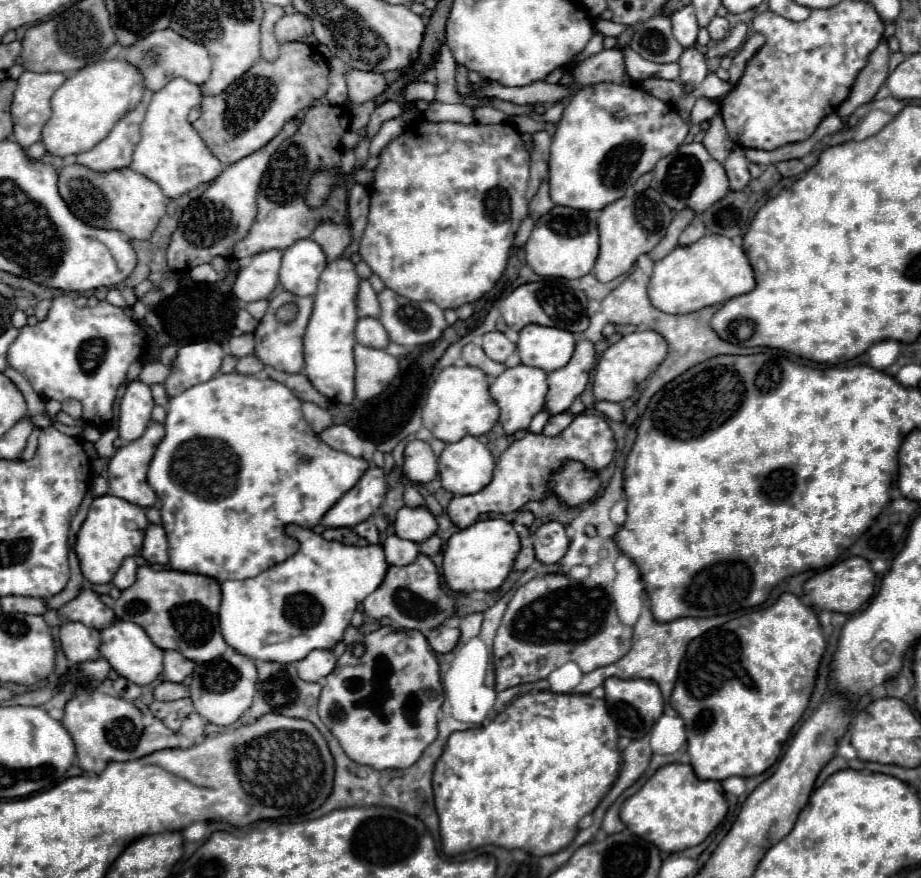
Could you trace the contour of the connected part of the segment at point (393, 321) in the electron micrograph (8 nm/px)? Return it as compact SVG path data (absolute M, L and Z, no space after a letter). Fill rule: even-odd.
M385 288L379 294L379 302L381 302L379 322L387 328L391 342L397 342L401 346L419 346L419 344L435 342L443 334L443 330L447 328L447 322L443 318L443 310L437 304L413 302L413 300L407 300L407 298L391 292L389 288Z

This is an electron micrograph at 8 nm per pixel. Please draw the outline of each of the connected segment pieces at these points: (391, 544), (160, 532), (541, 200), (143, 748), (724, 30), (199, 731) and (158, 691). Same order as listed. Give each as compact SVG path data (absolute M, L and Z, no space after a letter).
M393 534L383 542L383 552L385 552L387 564L403 566L403 564L411 564L415 560L415 556L419 554L419 544L415 544L411 540L403 540Z
M149 524L147 532L145 532L145 542L143 542L141 556L149 564L167 564L169 562L169 556L167 556L167 538L165 538L163 526Z
M543 182L543 184L539 186L539 190L537 190L537 194L533 196L533 200L529 202L529 208L531 208L531 212L533 212L535 216L543 216L543 214L547 214L553 206L555 206L555 204L553 204L553 200L551 200L551 196L549 196L549 186L547 186L547 182Z
M153 720L151 726L143 730L143 736L139 738L139 744L135 748L135 758L143 758L147 754L153 754L157 750L165 748L177 748L179 740L177 734L171 732L161 720Z
M715 16L711 20L711 24L707 26L707 30L709 30L713 40L723 40L729 34L729 22L725 18L721 18L721 16Z
M191 712L185 720L183 720L183 726L181 726L181 734L187 736L187 738L201 738L203 736L203 730L205 730L205 724L207 720L203 716L199 716L197 712Z
M161 682L155 690L153 690L155 700L179 700L187 696L187 686L185 684L177 684L177 682Z

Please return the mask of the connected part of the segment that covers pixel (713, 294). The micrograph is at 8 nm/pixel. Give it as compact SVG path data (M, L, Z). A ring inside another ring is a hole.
M707 234L691 246L677 246L653 268L649 282L651 304L665 314L689 314L705 306L727 302L755 288L753 268L741 246L721 234Z

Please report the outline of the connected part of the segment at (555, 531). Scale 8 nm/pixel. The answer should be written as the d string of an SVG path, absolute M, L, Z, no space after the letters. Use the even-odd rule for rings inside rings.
M559 522L543 524L533 534L533 548L535 548L535 556L539 562L543 562L543 564L559 562L569 548L569 538L565 534L565 526Z

